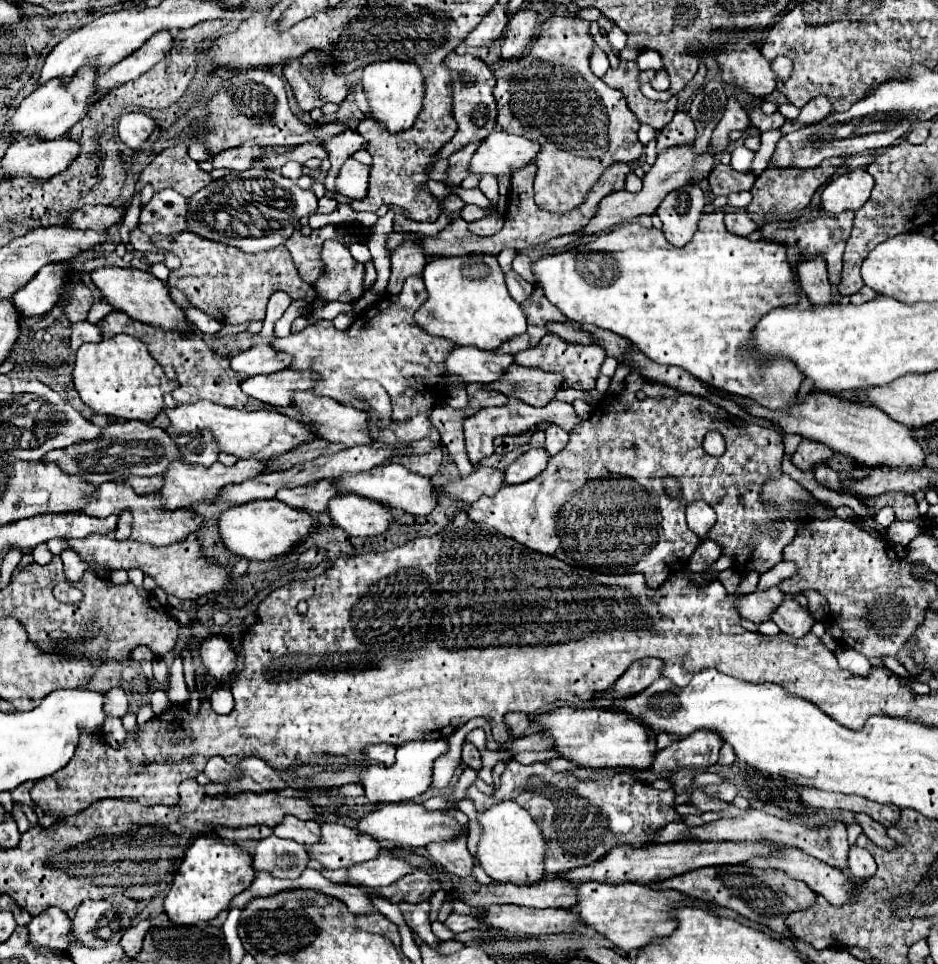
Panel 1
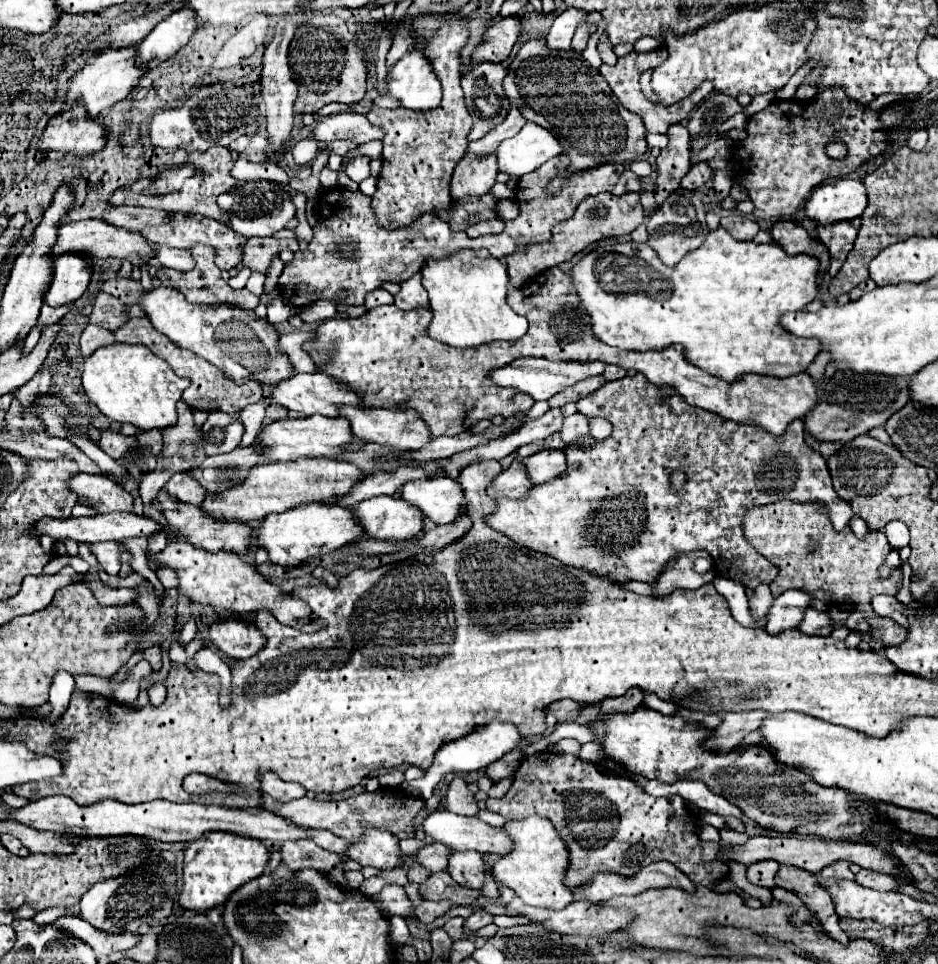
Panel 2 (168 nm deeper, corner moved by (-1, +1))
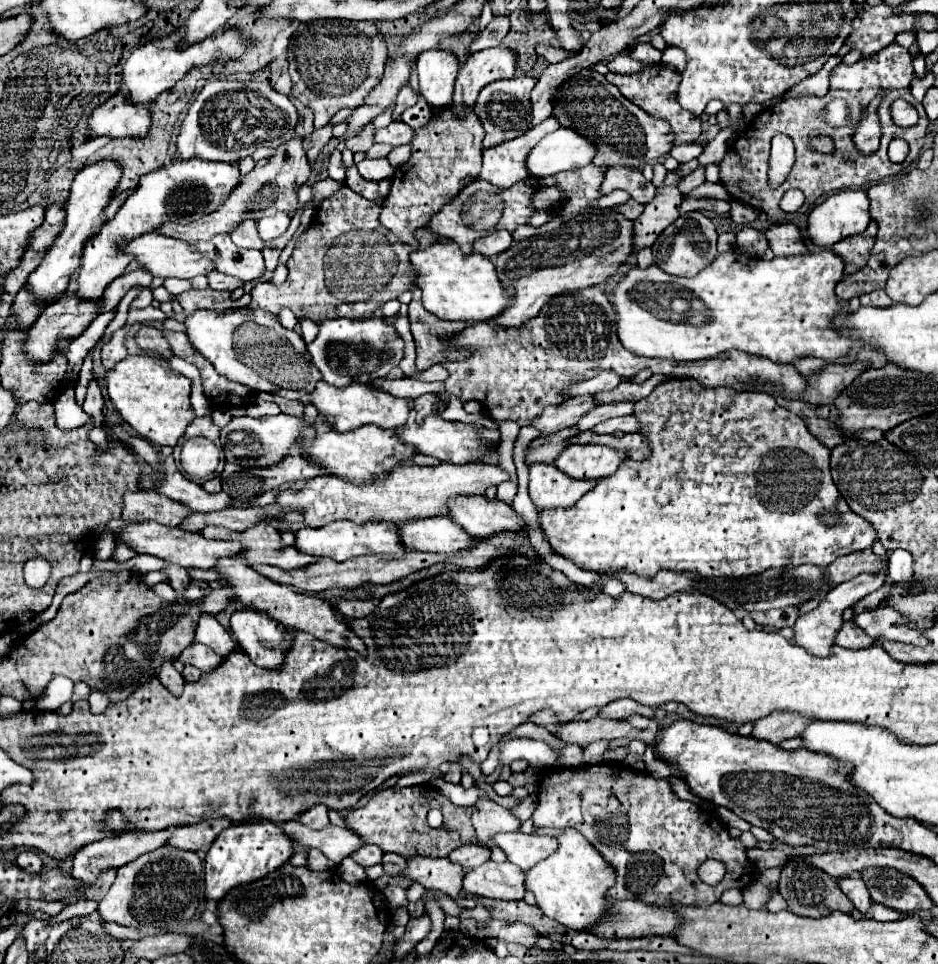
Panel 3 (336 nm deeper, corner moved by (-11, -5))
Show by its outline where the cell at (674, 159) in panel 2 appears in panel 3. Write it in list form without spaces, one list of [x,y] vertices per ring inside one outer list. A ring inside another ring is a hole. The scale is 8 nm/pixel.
[[[677,170],[667,172],[667,178],[663,182],[663,188],[657,192],[657,198],[645,204],[643,214],[635,220],[633,250],[653,246],[657,236],[679,218],[679,204],[683,200],[683,194],[677,186],[679,180],[681,174]]]

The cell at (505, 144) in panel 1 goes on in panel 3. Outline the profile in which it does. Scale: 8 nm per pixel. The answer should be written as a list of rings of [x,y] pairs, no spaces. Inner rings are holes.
[[[559,128],[547,134],[527,154],[525,168],[533,178],[553,176],[563,170],[587,166],[595,156],[595,146],[573,130]]]

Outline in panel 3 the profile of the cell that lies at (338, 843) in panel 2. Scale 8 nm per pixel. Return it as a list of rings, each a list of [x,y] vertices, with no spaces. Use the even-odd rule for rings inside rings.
[[[363,844],[359,850],[355,850],[355,852],[351,854],[351,858],[353,858],[355,862],[359,862],[361,866],[373,866],[373,864],[381,862],[383,852],[381,852],[381,848],[377,848],[377,846]]]

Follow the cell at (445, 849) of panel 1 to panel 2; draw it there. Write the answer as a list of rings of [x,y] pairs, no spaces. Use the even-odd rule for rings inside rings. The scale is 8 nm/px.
[[[475,850],[469,852],[453,852],[449,858],[449,874],[451,878],[467,888],[483,888],[487,866],[483,856]]]

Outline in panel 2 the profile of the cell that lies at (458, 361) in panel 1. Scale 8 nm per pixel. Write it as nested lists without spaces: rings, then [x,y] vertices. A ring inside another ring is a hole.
[[[523,358],[523,360],[511,362],[509,366],[505,366],[501,370],[493,370],[491,378],[493,378],[493,382],[497,382],[503,388],[511,386],[511,388],[517,388],[517,390],[529,394],[533,400],[549,400],[559,390],[565,390],[585,378],[599,376],[599,374],[603,374],[603,370],[605,370],[603,362],[579,364],[579,362],[551,362],[545,358]]]

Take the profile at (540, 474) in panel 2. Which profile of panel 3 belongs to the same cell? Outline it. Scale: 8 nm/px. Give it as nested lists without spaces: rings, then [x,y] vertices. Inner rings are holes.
[[[569,446],[559,454],[553,466],[575,480],[597,480],[611,476],[623,460],[623,452],[607,446]]]

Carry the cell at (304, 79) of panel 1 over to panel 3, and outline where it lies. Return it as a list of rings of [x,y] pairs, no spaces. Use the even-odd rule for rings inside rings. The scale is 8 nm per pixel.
[[[353,22],[353,30],[339,30],[337,32],[337,42],[335,42],[335,34],[329,34],[329,36],[321,34],[321,36],[311,40],[313,44],[307,40],[307,46],[305,46],[305,42],[303,42],[303,48],[313,48],[313,50],[305,50],[301,54],[299,46],[297,46],[295,52],[291,52],[289,74],[291,74],[291,80],[295,84],[295,96],[299,98],[299,102],[303,106],[309,106],[313,110],[315,128],[327,126],[331,116],[337,110],[357,108],[359,104],[363,104],[363,100],[369,96],[371,88],[375,88],[375,84],[379,84],[379,80],[383,78],[383,68],[385,68],[385,60],[387,60],[387,44],[383,38],[379,38],[379,30],[375,28],[373,22],[369,22],[369,38],[363,32],[365,30],[361,30],[361,22]]]

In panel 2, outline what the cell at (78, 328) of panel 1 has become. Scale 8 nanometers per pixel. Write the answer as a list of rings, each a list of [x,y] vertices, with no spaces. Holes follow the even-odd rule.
[[[87,324],[87,328],[83,330],[81,334],[81,352],[83,356],[87,358],[89,354],[93,354],[97,348],[101,346],[109,346],[113,344],[115,338],[113,338],[113,332],[101,328],[101,326],[95,326],[95,324]]]

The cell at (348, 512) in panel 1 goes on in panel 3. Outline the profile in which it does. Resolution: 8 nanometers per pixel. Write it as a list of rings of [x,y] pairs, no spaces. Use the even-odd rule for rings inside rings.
[[[431,516],[397,524],[399,538],[409,550],[453,554],[473,544],[473,538],[463,532],[449,516]]]

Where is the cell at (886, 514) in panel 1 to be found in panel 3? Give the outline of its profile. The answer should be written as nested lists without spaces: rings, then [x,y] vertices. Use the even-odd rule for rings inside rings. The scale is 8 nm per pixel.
[[[897,548],[889,552],[887,578],[891,582],[909,582],[909,578],[913,578],[913,556],[907,550]]]

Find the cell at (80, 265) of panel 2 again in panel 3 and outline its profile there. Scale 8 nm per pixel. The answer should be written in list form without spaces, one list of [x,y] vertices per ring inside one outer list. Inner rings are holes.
[[[177,158],[171,166],[155,170],[141,178],[137,190],[125,200],[125,204],[119,208],[113,220],[105,222],[93,238],[85,242],[83,256],[81,256],[81,268],[79,268],[79,288],[75,290],[75,296],[79,300],[97,300],[103,290],[125,272],[133,256],[125,254],[117,248],[119,240],[129,240],[135,236],[141,236],[145,232],[153,232],[163,222],[193,222],[201,216],[217,210],[229,196],[229,192],[241,182],[237,164],[227,162],[207,162],[201,158],[181,160]]]

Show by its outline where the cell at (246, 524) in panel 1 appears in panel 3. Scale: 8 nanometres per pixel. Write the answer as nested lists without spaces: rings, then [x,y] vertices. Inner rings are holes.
[[[337,520],[323,528],[301,528],[295,534],[295,548],[303,554],[311,554],[317,560],[329,558],[329,560],[349,560],[357,556],[391,556],[401,558],[405,548],[397,536],[397,528],[391,522],[365,522],[355,524],[349,520]]]

